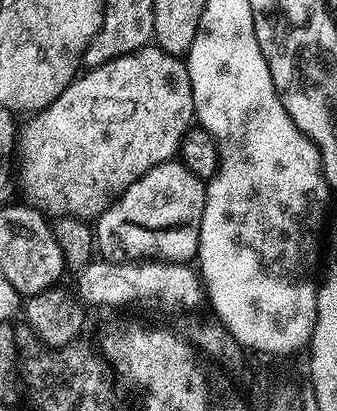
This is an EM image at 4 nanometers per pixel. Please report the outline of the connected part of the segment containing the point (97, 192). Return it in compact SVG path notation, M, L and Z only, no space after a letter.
M148 45L140 51L134 51L131 55L122 55L113 61L109 61L100 67L92 67L84 70L78 77L72 79L63 92L56 97L48 107L43 108L31 120L27 128L21 131L21 163L23 159L23 187L32 195L34 202L48 216L58 217L60 215L76 215L79 219L88 221L98 220L99 216L115 202L119 196L129 189L146 173L151 167L174 160L179 154L180 144L187 132L191 130L196 122L195 106L193 105L193 89L189 81L187 64L178 55L165 53L159 47Z

